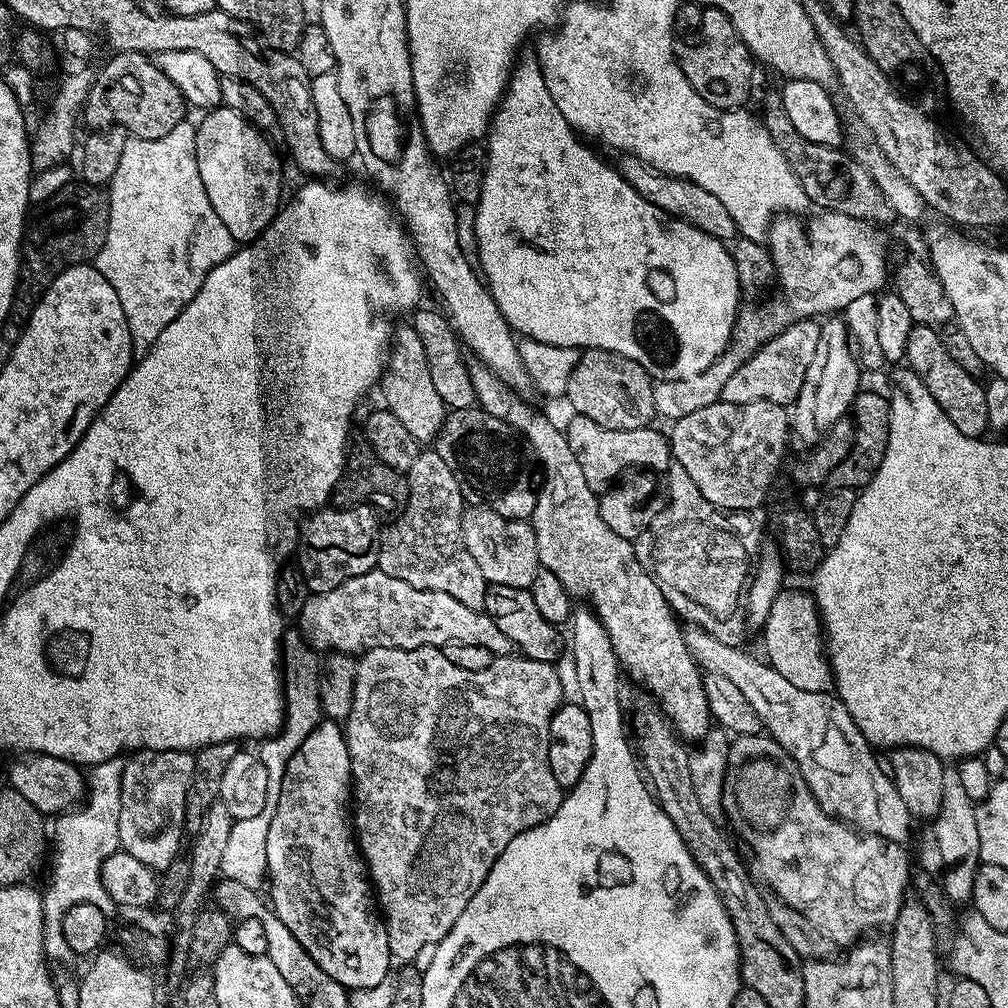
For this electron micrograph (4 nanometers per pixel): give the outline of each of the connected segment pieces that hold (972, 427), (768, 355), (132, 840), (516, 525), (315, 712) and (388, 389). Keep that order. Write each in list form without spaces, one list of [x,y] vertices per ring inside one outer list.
[[[916,324],[910,330],[908,345],[904,351],[907,367],[913,368],[926,382],[926,390],[934,394],[934,402],[942,406],[946,418],[962,430],[962,434],[967,436],[983,437],[989,431],[988,415],[986,414],[986,394],[984,384],[976,381],[958,361],[952,357],[950,349],[944,345],[945,337],[933,328],[927,328],[921,324]]]
[[[815,319],[796,320],[774,339],[766,341],[722,386],[720,400],[726,403],[774,402],[783,406],[796,403],[808,378],[810,362],[818,350],[820,324]]]
[[[141,750],[131,753],[124,760],[120,783],[122,806],[118,814],[120,848],[134,854],[138,862],[146,862],[146,866],[154,870],[167,870],[181,855],[180,839],[185,839],[186,836],[184,831],[186,796],[194,778],[195,760],[196,757],[192,752],[182,750]]]
[[[468,506],[462,518],[462,538],[489,584],[531,589],[534,574],[540,569],[540,559],[536,535],[529,521],[504,520],[502,514],[487,506]]]
[[[296,628],[284,631],[281,640],[283,651],[290,656],[290,668],[286,670],[285,681],[285,716],[279,733],[267,737],[258,748],[260,761],[266,768],[266,806],[263,814],[257,818],[235,820],[231,826],[229,845],[222,857],[221,875],[247,886],[254,891],[261,891],[265,885],[268,863],[266,862],[266,834],[269,832],[268,821],[277,812],[278,801],[282,794],[282,779],[290,758],[323,720],[323,708],[320,700],[320,677],[322,666],[319,655],[306,643],[303,633]]]
[[[404,324],[393,335],[393,346],[389,351],[388,363],[380,379],[380,391],[384,396],[383,403],[388,411],[401,419],[402,426],[421,444],[435,441],[444,424],[446,406],[438,395],[430,375],[430,362],[426,362],[426,350],[419,341],[418,334],[410,324]]]

